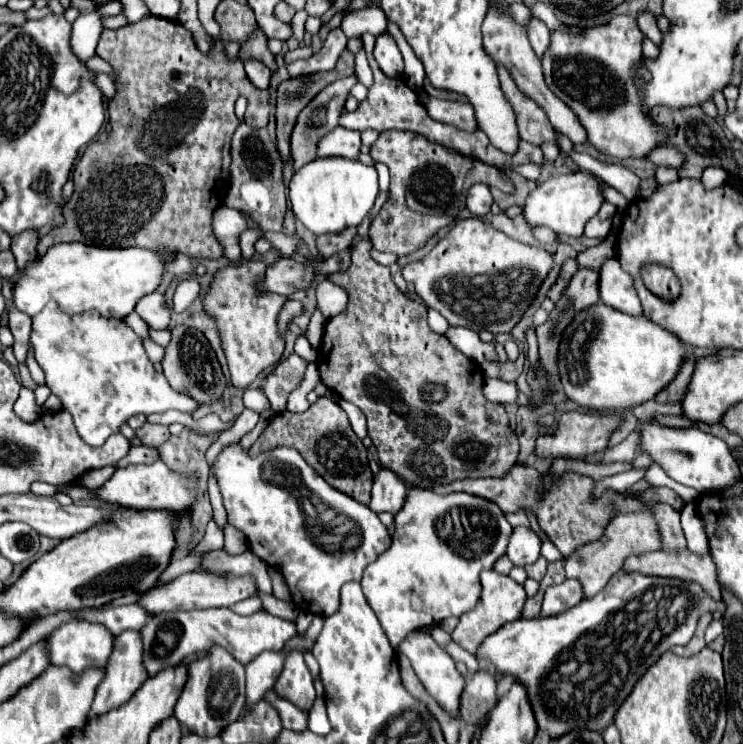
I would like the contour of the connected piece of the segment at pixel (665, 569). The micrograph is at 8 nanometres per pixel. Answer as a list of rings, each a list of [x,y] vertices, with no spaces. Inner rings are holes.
[[[689,550],[683,552],[645,552],[625,560],[625,570],[637,570],[655,576],[675,576],[699,584],[713,600],[721,600],[721,588],[715,578],[715,564],[711,556],[697,556]]]

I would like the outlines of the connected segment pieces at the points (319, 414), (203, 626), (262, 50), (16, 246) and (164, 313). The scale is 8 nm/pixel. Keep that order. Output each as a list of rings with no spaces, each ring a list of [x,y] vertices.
[[[319,396],[317,402],[311,404],[309,410],[305,410],[301,414],[289,412],[289,410],[279,412],[267,424],[267,428],[261,432],[257,442],[249,448],[249,454],[257,456],[257,454],[273,450],[277,446],[295,448],[307,460],[307,464],[311,464],[311,468],[315,468],[315,472],[319,472],[333,488],[355,498],[357,502],[369,504],[373,472],[369,468],[367,448],[355,436],[349,420],[347,420],[347,414],[339,408],[337,402],[333,402],[325,396]]]
[[[209,608],[209,610],[191,610],[191,612],[163,612],[151,616],[143,626],[143,650],[145,650],[145,668],[149,676],[161,672],[167,666],[177,666],[191,656],[199,656],[209,650],[211,644],[227,648],[241,664],[251,662],[265,650],[281,650],[283,644],[297,634],[295,622],[283,620],[279,616],[261,610],[253,616],[239,616],[229,608]]]
[[[257,30],[257,34],[249,38],[249,44],[245,44],[245,46],[241,48],[241,60],[255,58],[255,56],[257,56],[257,60],[263,60],[271,70],[275,70],[273,54],[271,54],[269,48],[267,48],[267,36],[265,36],[261,30]]]
[[[31,228],[31,232],[21,232],[19,236],[13,238],[11,252],[15,254],[19,270],[23,270],[25,264],[37,256],[37,252],[35,252],[37,242],[39,242],[39,230],[37,228]]]
[[[159,292],[143,296],[135,306],[135,312],[155,330],[165,330],[169,326],[169,306]]]

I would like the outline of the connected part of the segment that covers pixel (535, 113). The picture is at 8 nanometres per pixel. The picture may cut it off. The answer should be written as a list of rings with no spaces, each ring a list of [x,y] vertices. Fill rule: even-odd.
[[[499,66],[497,70],[499,70],[499,80],[501,80],[501,90],[507,96],[507,100],[511,102],[511,106],[515,108],[519,136],[531,144],[553,142],[559,148],[557,130],[551,126],[547,114],[531,98],[527,98],[523,92],[519,92],[519,88],[515,86],[515,82],[511,80],[509,72],[503,66]]]

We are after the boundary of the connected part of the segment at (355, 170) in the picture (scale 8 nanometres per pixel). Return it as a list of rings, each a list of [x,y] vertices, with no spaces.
[[[339,156],[317,158],[311,164],[305,164],[289,182],[289,200],[293,212],[313,234],[339,232],[345,226],[357,226],[371,210],[377,194],[377,170],[357,160]]]

